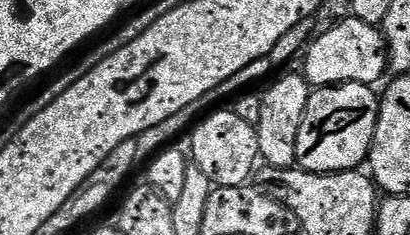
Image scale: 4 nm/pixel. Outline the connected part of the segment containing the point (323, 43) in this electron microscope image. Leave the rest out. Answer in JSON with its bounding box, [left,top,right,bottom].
[301,16,389,87]

